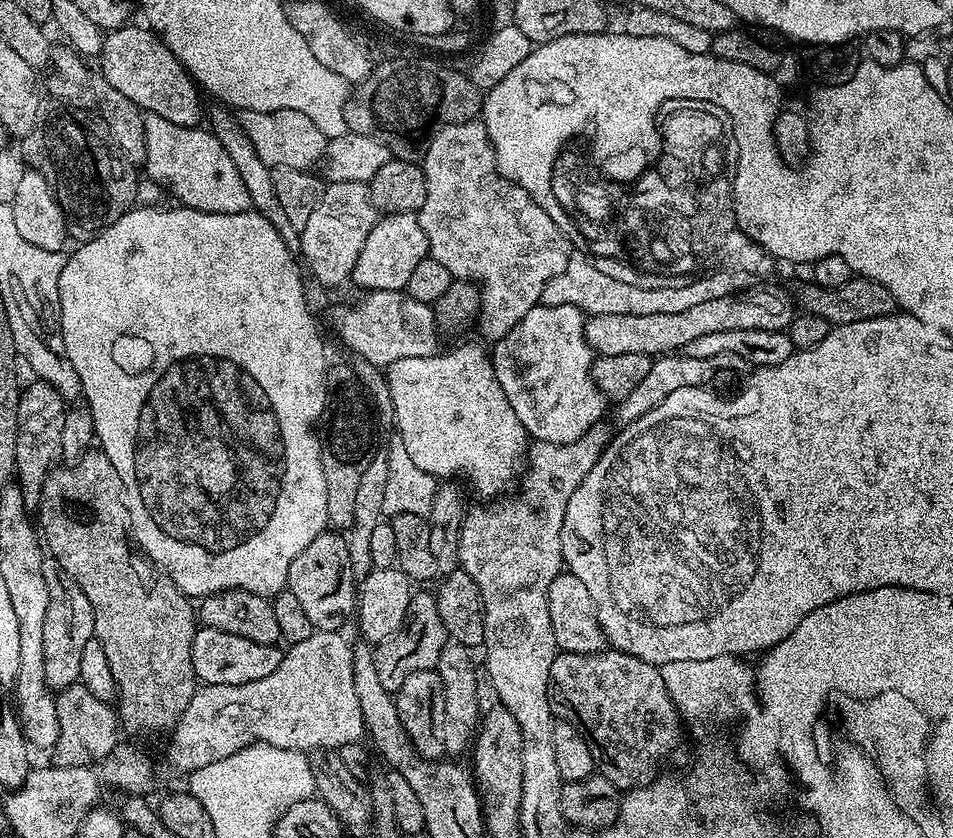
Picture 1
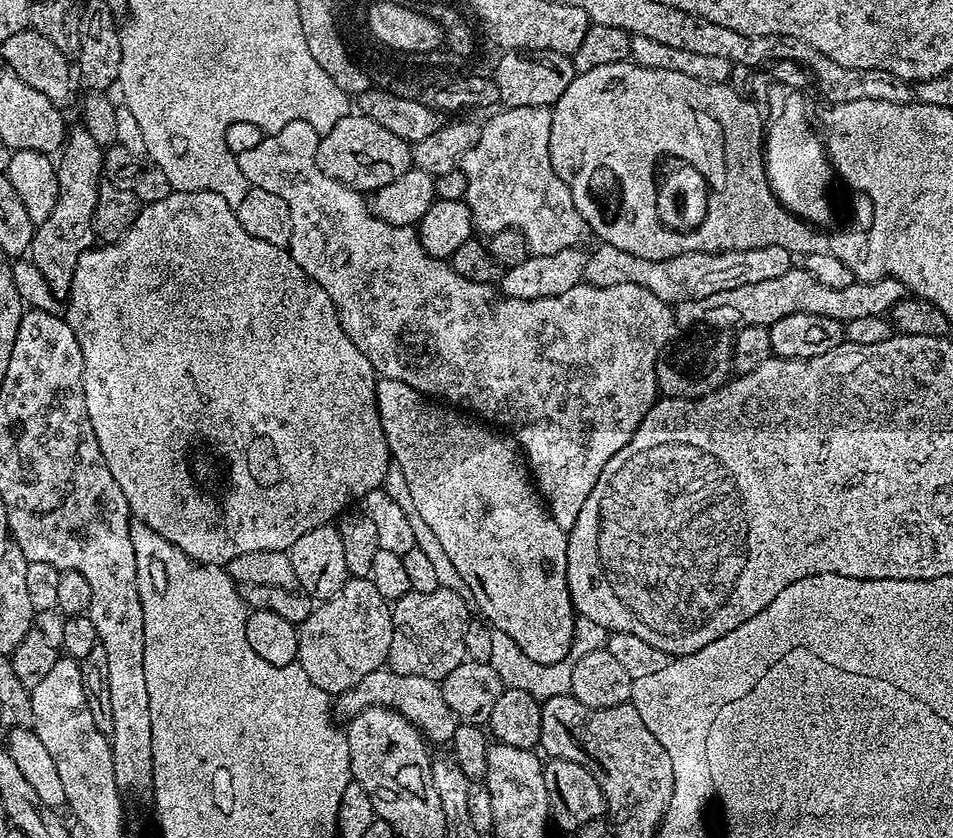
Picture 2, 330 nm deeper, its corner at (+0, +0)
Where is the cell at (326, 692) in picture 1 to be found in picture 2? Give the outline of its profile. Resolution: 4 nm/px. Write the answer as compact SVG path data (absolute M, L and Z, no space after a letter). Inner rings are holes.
M382 667L377 672L366 674L362 682L358 682L351 690L350 698L356 703L357 709L367 708L370 704L393 708L398 714L406 717L415 728L419 728L425 741L433 745L434 743L447 745L456 733L458 723L456 716L446 704L446 698L442 698L440 684L430 678L414 674L398 674L387 667Z

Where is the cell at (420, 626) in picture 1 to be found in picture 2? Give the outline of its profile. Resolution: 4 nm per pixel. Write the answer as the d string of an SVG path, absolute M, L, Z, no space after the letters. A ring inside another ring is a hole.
M440 587L429 592L407 592L400 600L391 605L392 637L386 661L387 667L398 674L414 674L422 678L442 682L454 666L463 664L467 657L466 630L470 621L468 604L459 591Z

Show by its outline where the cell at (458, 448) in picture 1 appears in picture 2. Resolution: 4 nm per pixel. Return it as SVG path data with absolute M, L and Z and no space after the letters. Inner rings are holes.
M389 376L376 381L376 405L382 422L382 430L386 434L388 451L391 459L402 466L407 485L410 488L410 498L413 499L414 506L422 514L424 521L434 530L435 537L442 542L442 547L449 555L450 562L454 564L454 569L458 570L458 574L462 576L465 587L471 589L471 599L484 611L482 613L483 619L493 629L500 629L508 634L534 661L552 664L563 660L571 650L572 636L575 634L577 619L572 606L572 595L568 589L568 533L562 530L562 526L558 526L558 522L554 522L554 518L548 510L548 505L544 503L534 483L528 461L520 443L516 441L516 437L489 426L483 419L477 418L467 411L445 406L443 403L425 396L424 393L414 390L414 386Z

